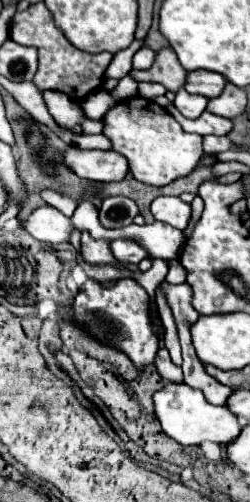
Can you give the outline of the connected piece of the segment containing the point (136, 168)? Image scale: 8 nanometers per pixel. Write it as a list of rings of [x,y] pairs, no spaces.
[[[133,96],[117,102],[107,110],[103,120],[103,134],[111,140],[111,150],[129,160],[131,176],[153,186],[165,186],[181,176],[193,172],[203,156],[203,136],[185,132],[179,122],[153,100]]]

